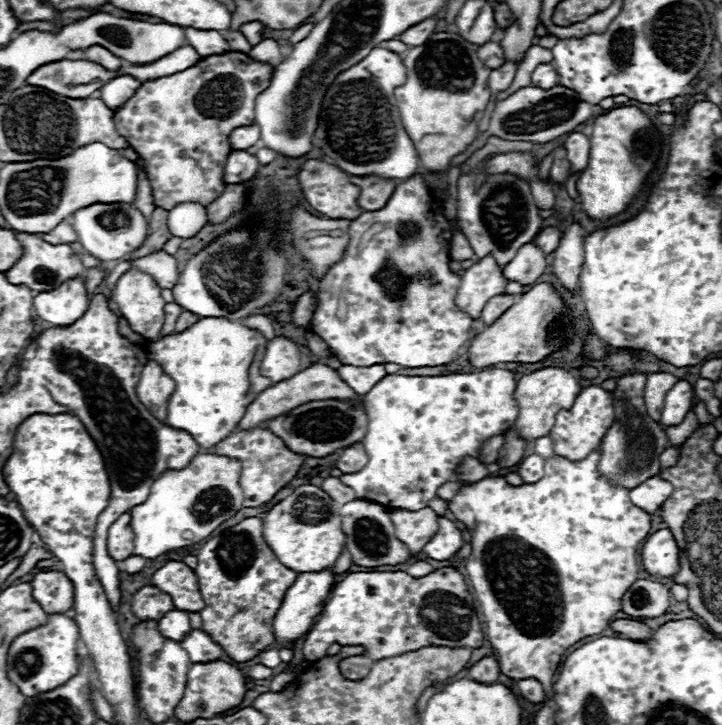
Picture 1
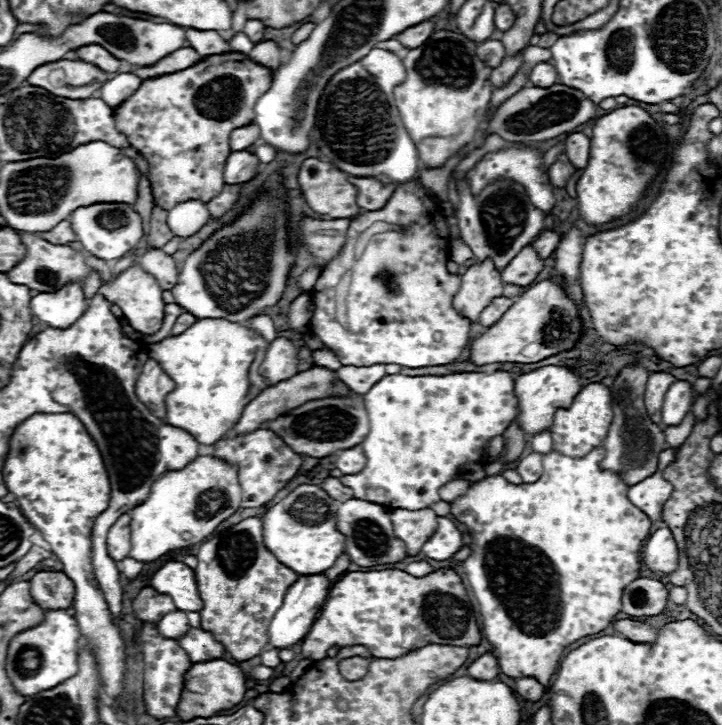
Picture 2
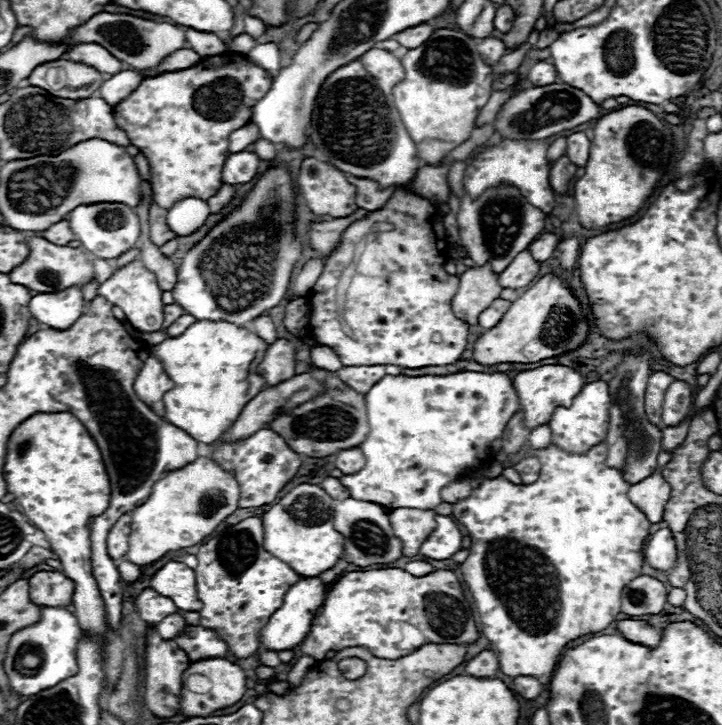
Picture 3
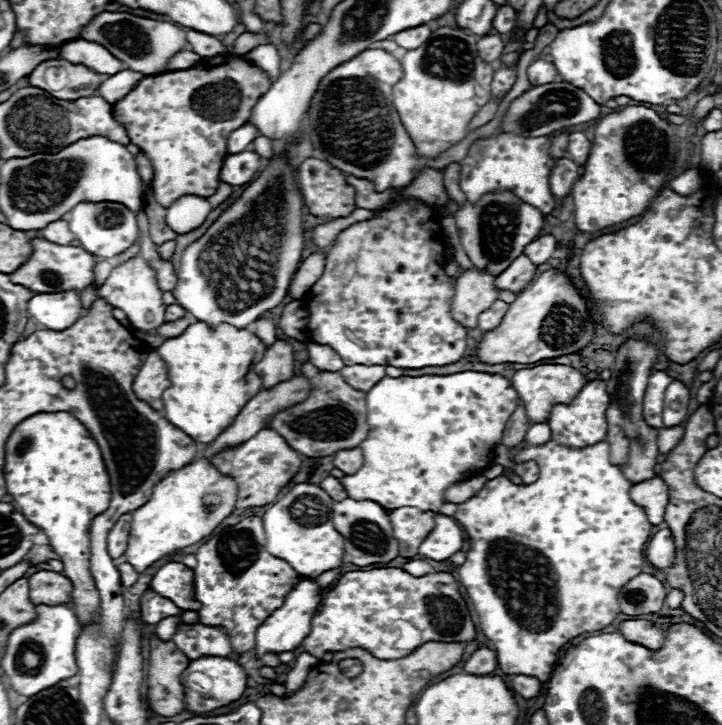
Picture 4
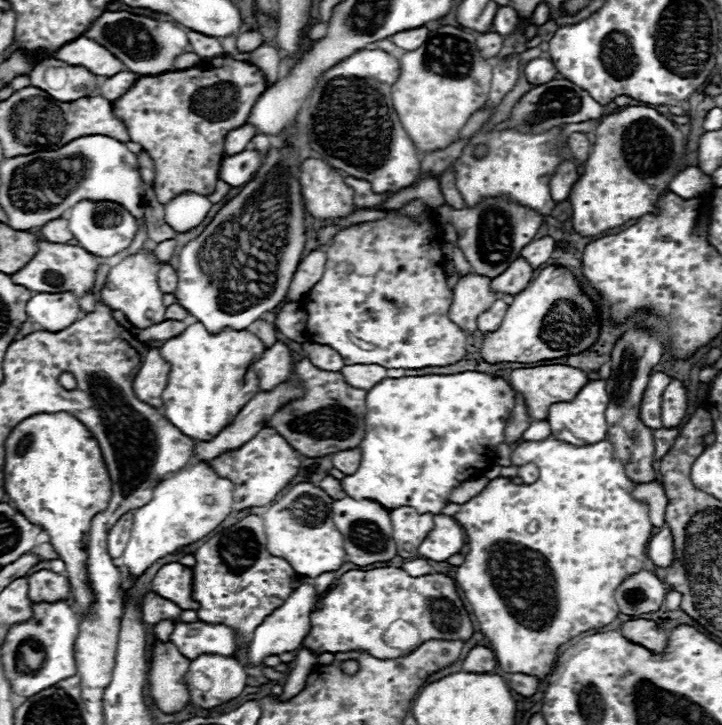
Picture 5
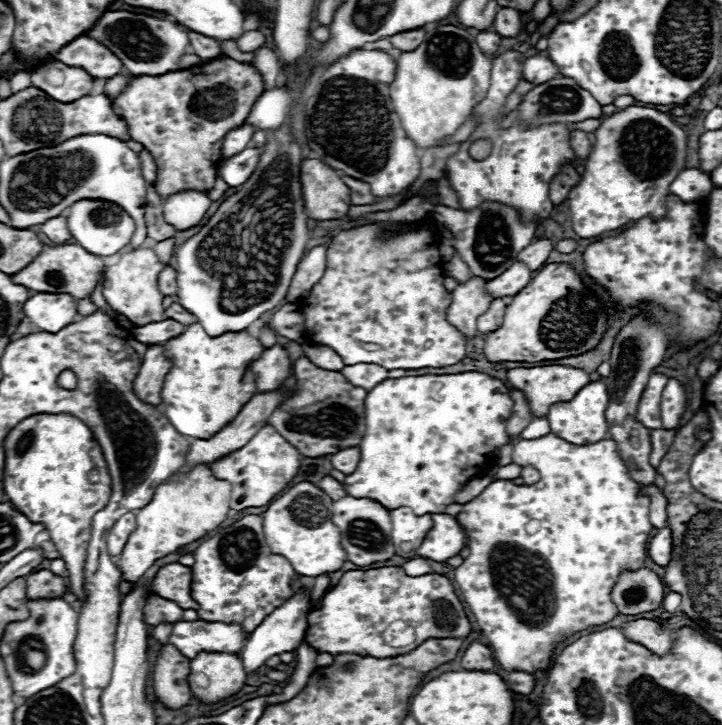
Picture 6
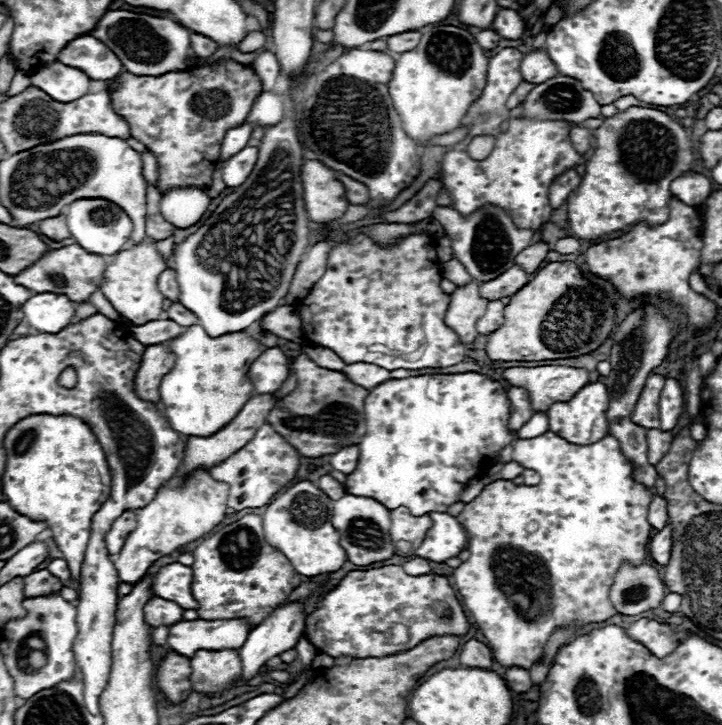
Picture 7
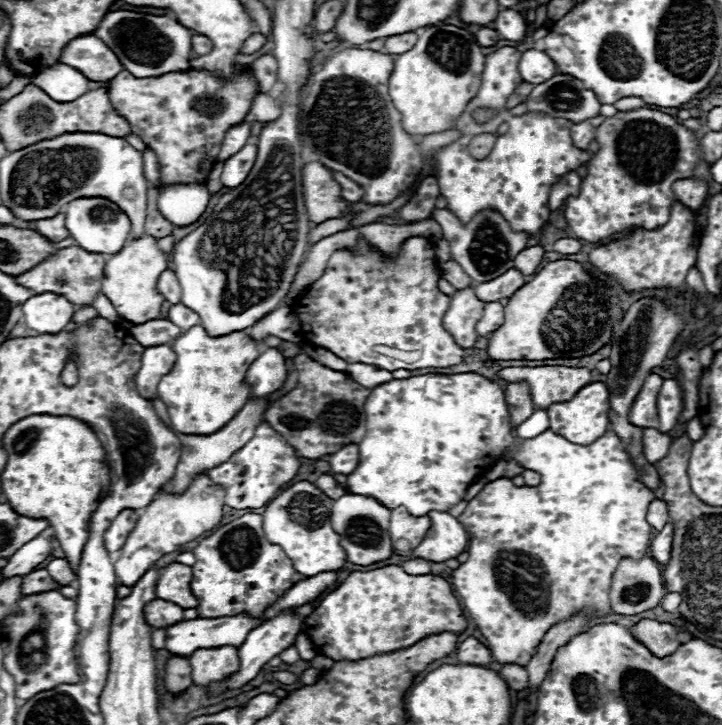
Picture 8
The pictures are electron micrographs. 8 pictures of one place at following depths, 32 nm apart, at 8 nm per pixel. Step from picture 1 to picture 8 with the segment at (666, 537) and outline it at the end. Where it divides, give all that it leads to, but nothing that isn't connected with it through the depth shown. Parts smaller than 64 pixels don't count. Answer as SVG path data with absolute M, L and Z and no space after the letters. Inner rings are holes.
M668 522L660 532L650 542L650 556L658 564L666 564L670 560L670 550L672 550L672 536L674 536L674 526Z

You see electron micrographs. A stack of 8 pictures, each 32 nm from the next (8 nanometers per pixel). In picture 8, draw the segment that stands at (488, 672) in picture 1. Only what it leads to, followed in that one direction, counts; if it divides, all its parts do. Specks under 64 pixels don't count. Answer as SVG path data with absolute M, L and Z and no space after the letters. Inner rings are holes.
M472 636L466 638L464 642L460 642L458 648L456 648L456 652L458 652L458 660L464 662L464 664L488 666L490 660L492 660L490 650L482 642L478 642L476 638L472 638Z

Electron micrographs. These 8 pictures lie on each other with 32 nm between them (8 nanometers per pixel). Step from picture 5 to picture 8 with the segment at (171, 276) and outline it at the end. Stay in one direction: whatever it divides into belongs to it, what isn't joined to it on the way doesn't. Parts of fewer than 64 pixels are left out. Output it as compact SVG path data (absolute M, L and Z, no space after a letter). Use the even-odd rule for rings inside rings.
M164 270L164 274L160 274L160 282L156 284L156 290L170 304L180 304L180 284L178 284L176 274L172 270Z

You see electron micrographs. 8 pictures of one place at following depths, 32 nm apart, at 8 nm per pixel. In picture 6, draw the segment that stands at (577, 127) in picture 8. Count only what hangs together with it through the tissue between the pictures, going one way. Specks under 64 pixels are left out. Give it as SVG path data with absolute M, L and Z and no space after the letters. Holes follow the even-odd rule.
M572 130L570 132L570 142L572 142L572 150L576 150L576 154L580 158L586 158L590 154L590 140L588 140L588 132L584 130Z

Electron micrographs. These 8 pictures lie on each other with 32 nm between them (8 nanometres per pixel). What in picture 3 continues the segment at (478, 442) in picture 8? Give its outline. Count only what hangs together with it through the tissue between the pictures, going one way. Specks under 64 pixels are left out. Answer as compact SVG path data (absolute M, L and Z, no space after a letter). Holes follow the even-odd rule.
M456 372L456 374L448 374L448 376L384 376L380 382L376 382L376 386L370 388L370 392L366 392L364 396L366 400L366 408L368 408L368 424L370 424L370 432L366 436L366 440L360 444L366 464L362 470L358 470L356 474L346 474L340 478L340 482L344 484L344 488L350 490L350 496L356 500L368 500L368 502L376 502L388 510L394 508L418 508L418 510L434 510L438 504L442 504L442 488L446 488L450 482L456 482L460 478L464 478L472 468L484 468L488 466L492 460L490 458L490 444L498 438L502 438L502 432L508 424L508 418L512 418L512 414L520 408L518 404L518 396L516 390L512 386L512 380L502 374L502 372L494 372L494 374L486 374L486 372Z

